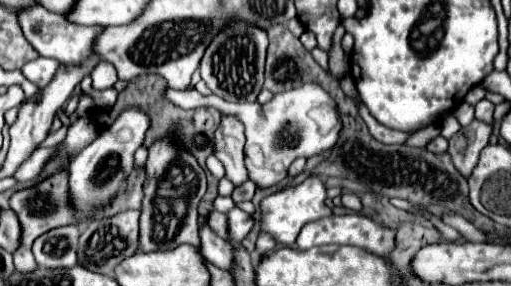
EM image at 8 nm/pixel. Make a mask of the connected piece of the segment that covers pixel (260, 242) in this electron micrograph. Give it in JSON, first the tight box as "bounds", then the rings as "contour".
{"bounds":[257,235,277,259],"contour":[[[259,235],[259,239],[257,239],[257,255],[259,255],[259,259],[263,259],[263,257],[267,257],[267,253],[273,253],[273,249],[275,249],[277,245],[275,245],[275,241],[271,241],[271,237],[267,237],[267,235]]]}

